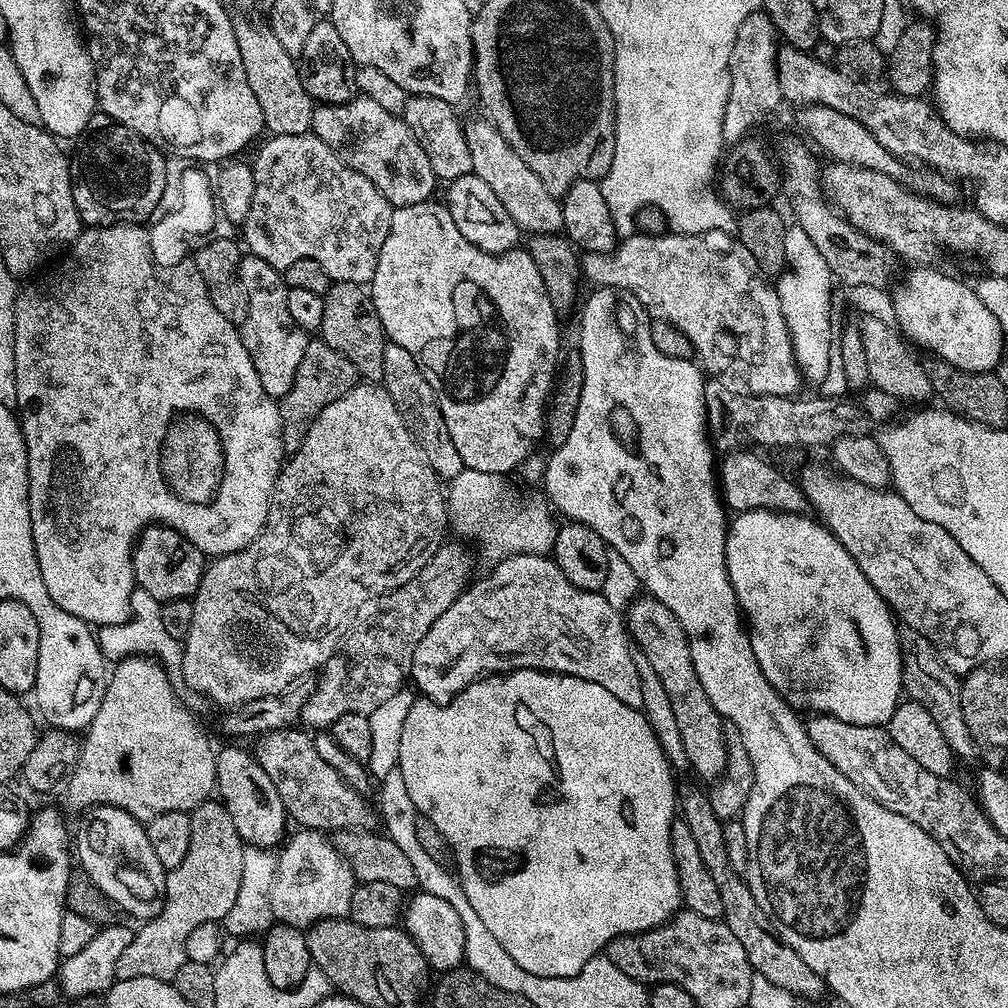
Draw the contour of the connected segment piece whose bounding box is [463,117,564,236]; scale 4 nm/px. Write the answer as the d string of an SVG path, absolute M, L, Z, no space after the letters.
M481 117L463 123L473 175L476 175L490 187L505 207L510 218L520 228L521 233L530 236L554 236L563 231L561 201L554 197L543 185L538 174L530 169L522 158L518 157L502 134L491 121Z

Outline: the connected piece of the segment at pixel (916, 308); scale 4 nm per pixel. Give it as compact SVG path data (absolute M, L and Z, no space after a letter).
M936 266L909 269L908 277L895 285L896 293L892 296L892 312L896 315L899 331L917 349L925 348L930 352L928 354L958 370L991 372L999 369L1006 334L998 324L998 318L986 310L986 302L978 298L975 287L971 283L963 284L956 276L939 272Z

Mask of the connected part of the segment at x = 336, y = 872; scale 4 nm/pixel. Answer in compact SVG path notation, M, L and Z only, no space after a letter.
M300 828L291 836L283 841L276 856L276 873L270 886L274 920L307 930L318 920L347 917L358 883L350 862L317 828Z

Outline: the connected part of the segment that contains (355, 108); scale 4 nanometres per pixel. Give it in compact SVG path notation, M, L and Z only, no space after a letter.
M357 95L347 104L320 104L313 110L311 131L322 138L322 142L326 142L326 146L330 146L330 150L334 150L338 158L342 158L342 162L358 170L358 174L366 174L366 178L370 178L370 182L378 186L380 193L392 203L393 208L414 206L423 200L433 199L432 191L438 187L438 181L434 170L430 170L426 150L418 146L418 138L410 134L406 122L401 117L390 114L390 110L382 110L378 102L370 102L370 98Z

